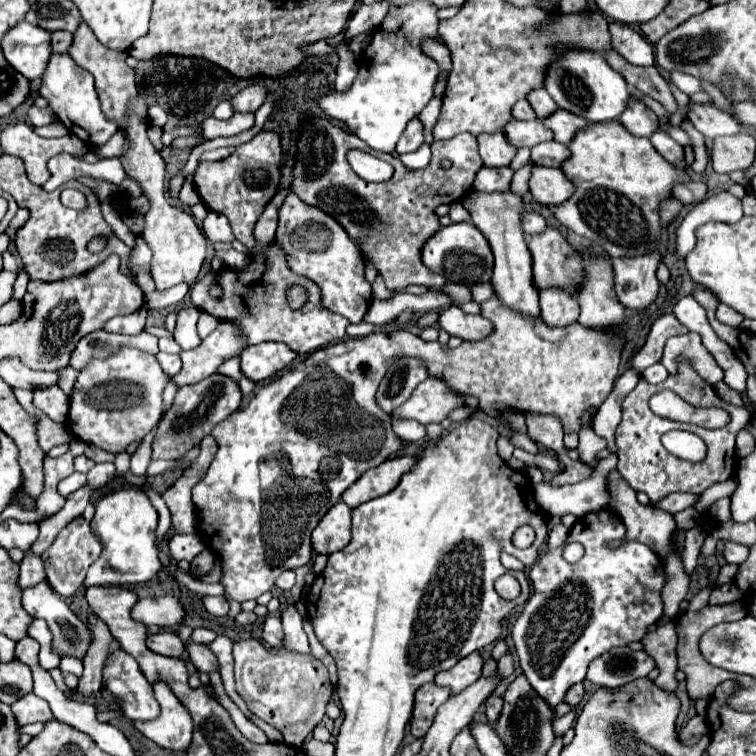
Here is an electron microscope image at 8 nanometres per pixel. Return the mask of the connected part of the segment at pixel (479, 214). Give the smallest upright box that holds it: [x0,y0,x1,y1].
[464,191,540,317]

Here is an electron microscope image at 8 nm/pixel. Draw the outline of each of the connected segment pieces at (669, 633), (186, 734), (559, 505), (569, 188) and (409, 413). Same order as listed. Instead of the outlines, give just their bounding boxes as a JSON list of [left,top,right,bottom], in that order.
[[642,621,678,689],[134,681,192,751],[534,455,616,517],[530,165,576,205],[392,377,460,423]]

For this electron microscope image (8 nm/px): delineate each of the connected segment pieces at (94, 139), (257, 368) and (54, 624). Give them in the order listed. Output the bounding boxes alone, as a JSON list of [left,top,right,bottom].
[[40,53,116,147],[240,341,298,383],[22,581,90,659]]

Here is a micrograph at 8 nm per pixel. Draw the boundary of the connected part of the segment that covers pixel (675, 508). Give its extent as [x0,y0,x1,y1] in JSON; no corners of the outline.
[652,493,696,513]

